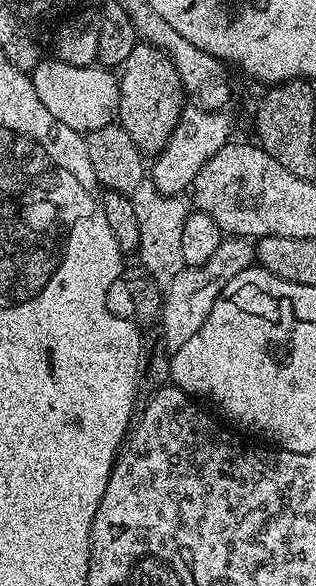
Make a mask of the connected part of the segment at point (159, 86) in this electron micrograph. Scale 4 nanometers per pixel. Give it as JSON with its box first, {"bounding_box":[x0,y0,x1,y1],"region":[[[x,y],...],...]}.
{"bounding_box":[117,43,185,153],"region":[[[136,43],[117,78],[120,87],[118,124],[122,125],[125,131],[129,131],[129,139],[137,143],[140,153],[159,153],[165,147],[169,135],[175,130],[185,108],[181,75],[177,75],[173,59],[169,59],[169,55],[165,55],[165,51],[157,47]]]}

